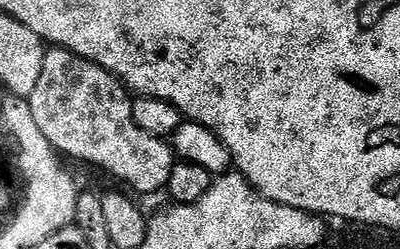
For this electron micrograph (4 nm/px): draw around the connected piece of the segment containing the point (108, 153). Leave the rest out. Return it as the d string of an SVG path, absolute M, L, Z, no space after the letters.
M48 48L43 54L41 79L37 79L37 87L33 87L29 98L29 108L30 117L41 129L41 134L49 139L56 152L64 158L76 157L87 165L96 165L109 176L124 181L128 190L136 189L131 190L136 194L162 194L166 190L169 175L173 175L177 160L174 148L164 138L149 135L149 131L141 131L133 115L132 94L119 78L105 71L105 67L68 49Z

